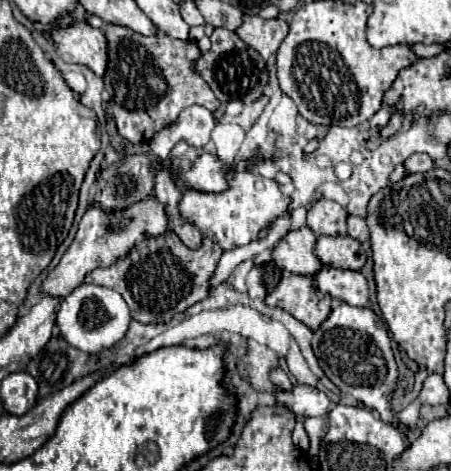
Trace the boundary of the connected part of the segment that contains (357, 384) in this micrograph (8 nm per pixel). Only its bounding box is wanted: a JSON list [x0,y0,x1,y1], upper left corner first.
[312,302,418,444]

